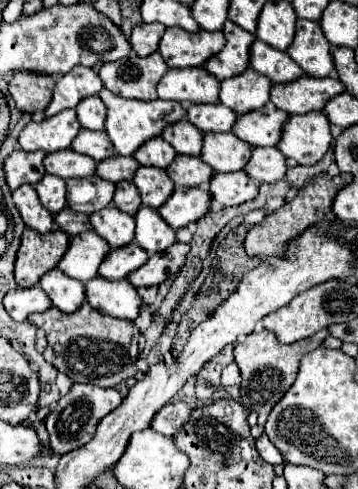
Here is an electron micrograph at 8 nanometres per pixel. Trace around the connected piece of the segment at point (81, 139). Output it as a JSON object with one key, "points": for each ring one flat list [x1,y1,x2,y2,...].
{"points":[[85,128,79,130,71,148,75,152,81,152,81,154,87,154,87,156,95,158,95,162,101,162,101,160,117,154,109,136,107,136,107,132,93,132,93,130,85,130]]}

